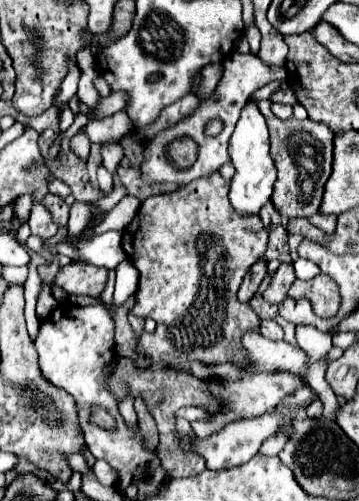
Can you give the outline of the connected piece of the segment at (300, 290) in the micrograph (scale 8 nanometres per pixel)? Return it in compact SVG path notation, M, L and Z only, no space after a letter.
M318 275L310 281L296 279L288 291L288 297L305 297L309 299L319 317L329 318L339 310L341 297L337 283L328 275Z

